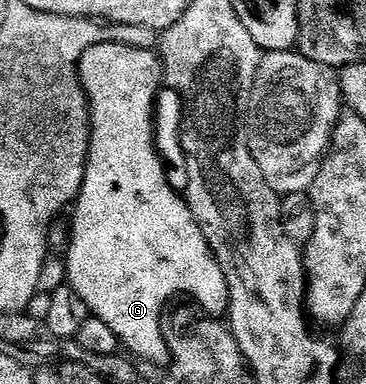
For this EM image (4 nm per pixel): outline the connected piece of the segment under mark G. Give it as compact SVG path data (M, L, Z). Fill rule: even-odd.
M107 42L92 46L84 53L78 63L78 77L82 83L82 89L86 91L86 100L90 103L90 159L86 165L82 189L78 191L77 201L72 208L74 224L69 225L69 243L64 252L66 255L66 276L70 279L67 280L68 286L72 290L76 290L76 294L80 294L80 298L86 303L92 316L100 318L100 322L106 323L118 335L121 347L131 357L137 358L139 361L147 360L150 364L166 366L170 364L171 359L165 334L162 332L162 318L171 301L175 298L189 298L195 305L202 308L206 315L222 318L227 315L230 306L230 291L228 290L228 282L224 278L224 270L218 265L218 260L212 249L209 248L187 201L169 184L168 168L159 156L155 144L155 100L164 80L162 61L151 49L145 46Z

